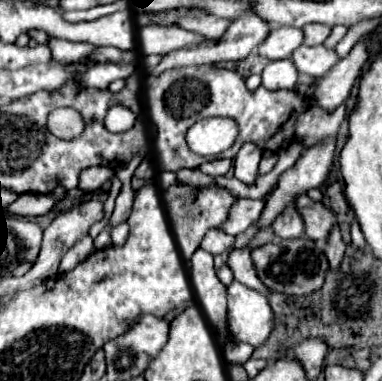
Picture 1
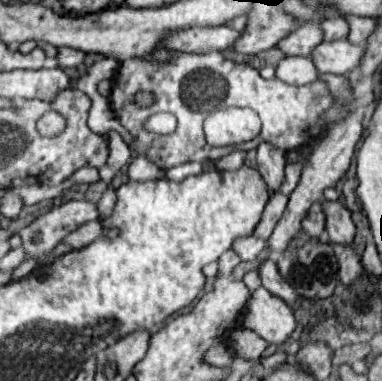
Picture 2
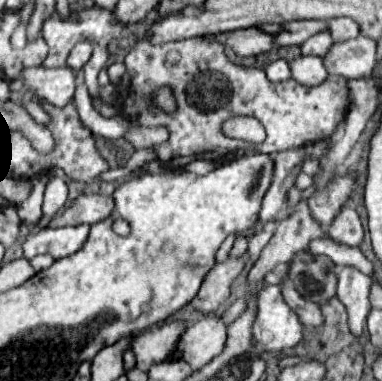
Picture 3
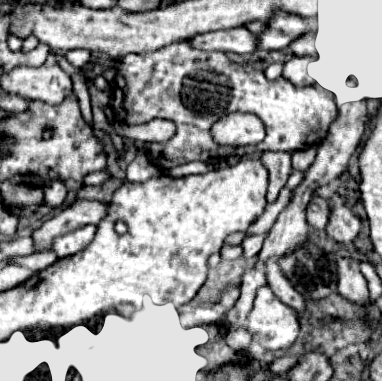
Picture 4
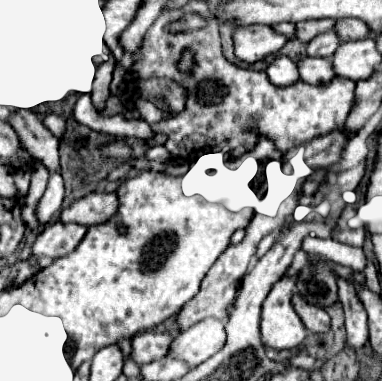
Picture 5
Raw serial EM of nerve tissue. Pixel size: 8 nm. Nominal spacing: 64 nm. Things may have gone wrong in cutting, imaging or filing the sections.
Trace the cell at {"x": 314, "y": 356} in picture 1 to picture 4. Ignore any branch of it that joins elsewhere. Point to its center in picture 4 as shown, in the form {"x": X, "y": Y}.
{"x": 313, "y": 369}

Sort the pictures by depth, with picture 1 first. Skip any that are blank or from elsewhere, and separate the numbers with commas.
1, 2, 4, 3, 5

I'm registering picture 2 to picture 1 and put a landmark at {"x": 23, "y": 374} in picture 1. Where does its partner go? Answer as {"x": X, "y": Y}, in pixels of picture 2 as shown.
{"x": 18, "y": 371}

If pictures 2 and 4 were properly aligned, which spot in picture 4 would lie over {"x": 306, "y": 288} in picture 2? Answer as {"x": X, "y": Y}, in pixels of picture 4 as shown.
{"x": 306, "y": 286}

